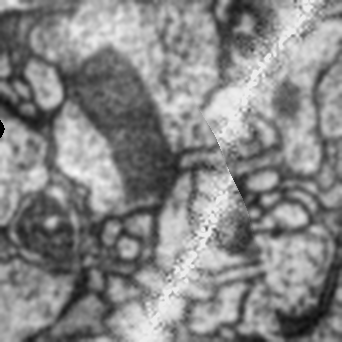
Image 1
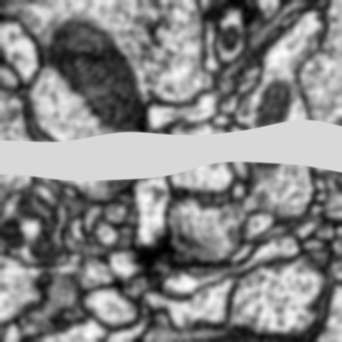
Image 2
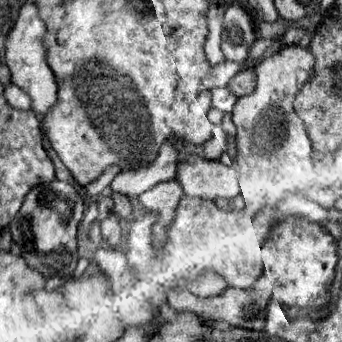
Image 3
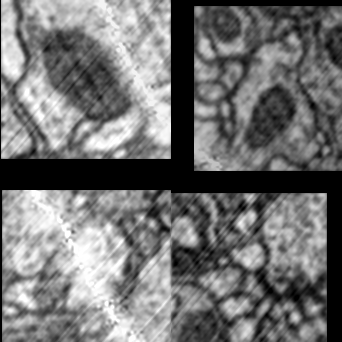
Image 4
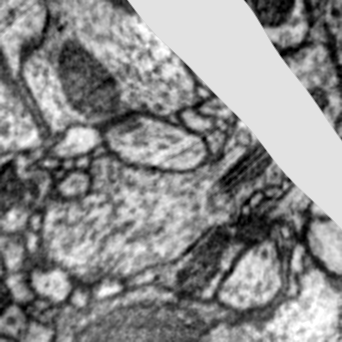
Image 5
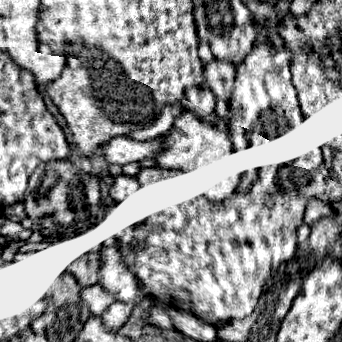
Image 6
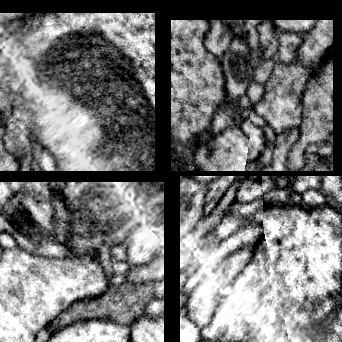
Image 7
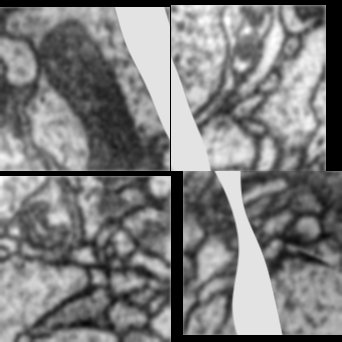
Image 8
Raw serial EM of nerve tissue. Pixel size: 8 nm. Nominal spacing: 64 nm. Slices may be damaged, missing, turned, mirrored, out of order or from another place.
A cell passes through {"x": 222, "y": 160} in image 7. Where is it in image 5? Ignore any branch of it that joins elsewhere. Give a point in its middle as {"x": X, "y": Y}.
{"x": 149, "y": 142}

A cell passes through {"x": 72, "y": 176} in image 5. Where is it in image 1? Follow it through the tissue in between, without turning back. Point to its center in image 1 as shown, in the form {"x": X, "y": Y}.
{"x": 128, "y": 248}

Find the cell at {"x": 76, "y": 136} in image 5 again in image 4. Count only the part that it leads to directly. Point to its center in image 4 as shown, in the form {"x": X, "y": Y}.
{"x": 118, "y": 132}

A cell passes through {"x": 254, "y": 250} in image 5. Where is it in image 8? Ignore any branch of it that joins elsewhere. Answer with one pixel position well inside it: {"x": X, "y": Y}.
{"x": 315, "y": 308}

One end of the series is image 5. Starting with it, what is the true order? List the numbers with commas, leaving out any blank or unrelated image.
5, 6, 4, 3, 2, 1, 8, 7

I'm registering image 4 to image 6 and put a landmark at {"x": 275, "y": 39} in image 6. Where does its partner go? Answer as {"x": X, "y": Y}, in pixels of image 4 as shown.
{"x": 281, "y": 37}

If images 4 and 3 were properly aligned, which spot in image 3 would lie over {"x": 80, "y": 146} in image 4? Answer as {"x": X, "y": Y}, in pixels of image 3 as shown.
{"x": 106, "y": 184}

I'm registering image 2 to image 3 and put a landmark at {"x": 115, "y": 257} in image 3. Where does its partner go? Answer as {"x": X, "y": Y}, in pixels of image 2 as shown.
{"x": 108, "y": 251}

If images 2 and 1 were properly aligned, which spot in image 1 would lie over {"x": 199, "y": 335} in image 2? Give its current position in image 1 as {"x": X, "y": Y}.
{"x": 217, "y": 336}

